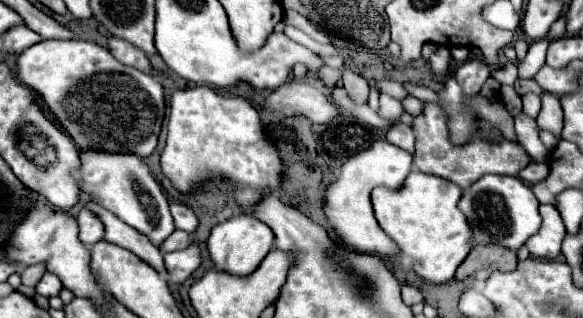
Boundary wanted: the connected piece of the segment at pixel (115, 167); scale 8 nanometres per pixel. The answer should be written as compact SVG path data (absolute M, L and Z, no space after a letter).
M80 150L80 166L72 172L94 204L110 210L122 222L146 234L154 246L160 246L174 230L170 230L170 208L162 186L152 176L144 158L136 154L106 154L104 150Z

